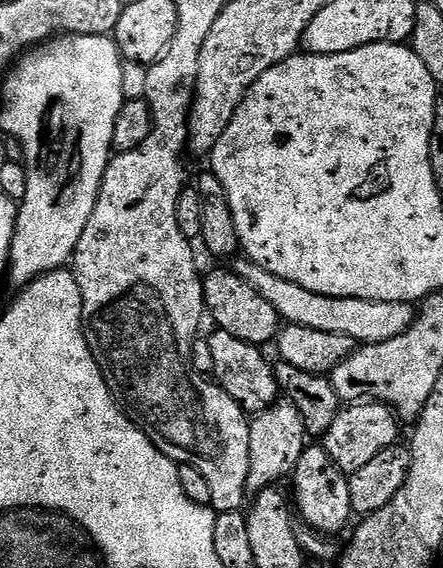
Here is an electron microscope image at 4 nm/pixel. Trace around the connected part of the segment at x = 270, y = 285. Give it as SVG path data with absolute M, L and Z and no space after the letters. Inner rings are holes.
M236 260L234 262L236 265L233 266L236 277L264 297L269 307L273 307L273 311L288 325L309 327L313 331L325 331L329 335L345 335L360 346L365 346L383 345L389 339L404 333L415 321L417 309L414 304L381 303L365 299L341 299L317 295L313 291L305 291L305 287L297 283L289 283L289 279L281 279L257 267L252 261L239 260Z

